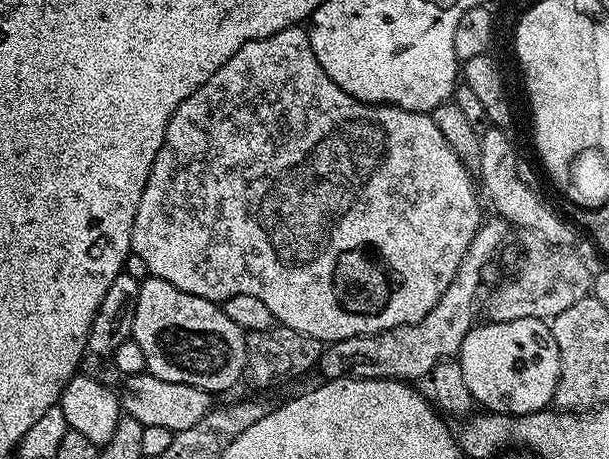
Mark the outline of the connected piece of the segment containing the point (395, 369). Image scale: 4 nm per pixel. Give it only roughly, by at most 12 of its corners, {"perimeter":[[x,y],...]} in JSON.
{"perimeter":[[479,266],[421,322],[328,343],[320,377],[419,382],[476,323]]}

